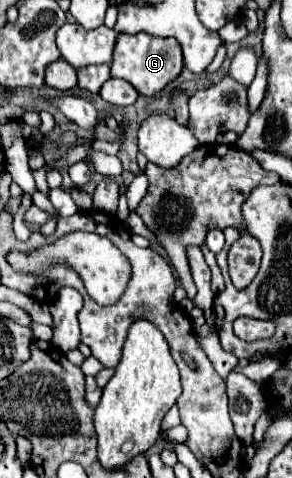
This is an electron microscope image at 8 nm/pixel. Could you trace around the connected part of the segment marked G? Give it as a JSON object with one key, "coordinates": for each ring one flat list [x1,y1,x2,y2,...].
{"coordinates":[[137,33,137,35,117,35,113,61,111,61,111,77,125,79,131,83,141,95,155,95,161,91,169,81,173,81,183,69,183,55,181,47,173,37,155,37,149,33]]}

